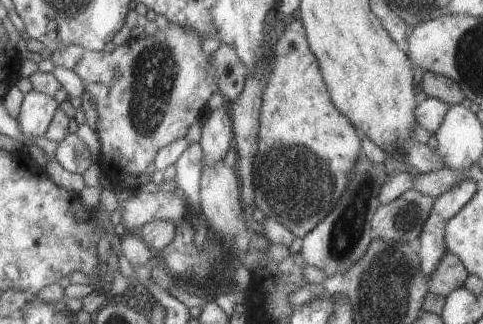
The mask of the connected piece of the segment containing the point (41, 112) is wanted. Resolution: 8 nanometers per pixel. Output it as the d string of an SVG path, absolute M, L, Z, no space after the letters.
M31 91L23 96L18 125L22 131L31 137L41 137L47 131L54 113L58 109L55 97Z

